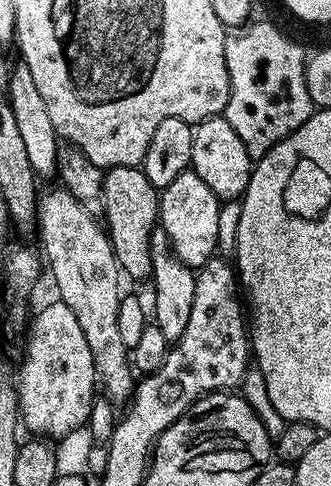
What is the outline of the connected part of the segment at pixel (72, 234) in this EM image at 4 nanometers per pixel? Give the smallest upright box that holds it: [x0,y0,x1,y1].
[36,189,136,405]

